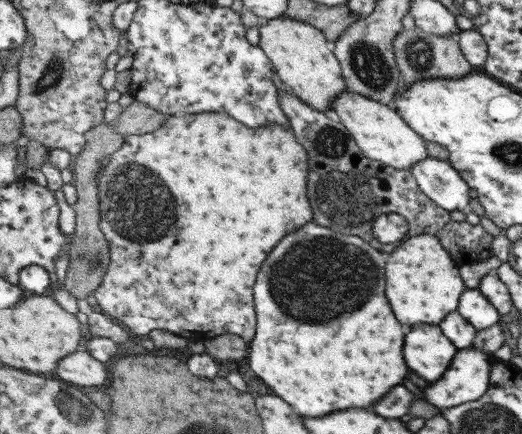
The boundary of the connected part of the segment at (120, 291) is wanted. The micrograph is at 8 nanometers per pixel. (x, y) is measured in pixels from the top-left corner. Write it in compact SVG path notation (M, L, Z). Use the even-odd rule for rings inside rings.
M225 112L170 116L154 132L132 134L127 137L125 144L111 156L98 176L101 190L101 229L111 248L109 272L94 294L100 311L110 315L116 322L140 336L143 334L146 336L152 330L170 330L187 340L207 342L217 336L232 332L232 334L239 334L247 343L252 342L256 336L254 284L256 284L256 278L260 272L260 264L266 262L266 258L282 242L282 238L286 238L290 232L298 230L300 226L312 222L312 218L314 218L314 210L312 210L312 204L308 198L308 176L310 176L308 155L306 147L297 141L292 126L287 127L274 123L250 128Z

